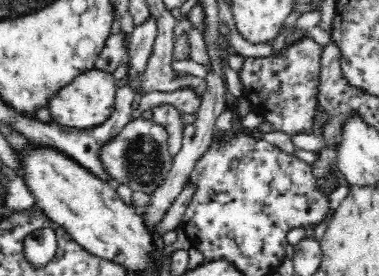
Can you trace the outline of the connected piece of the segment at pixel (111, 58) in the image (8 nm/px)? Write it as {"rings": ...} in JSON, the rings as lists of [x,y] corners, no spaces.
{"rings":[[[120,30],[120,33],[112,33],[108,37],[106,48],[96,59],[96,67],[99,70],[114,73],[115,69],[130,69],[131,38],[128,33]]]}

